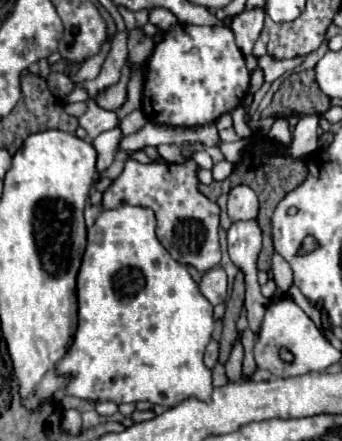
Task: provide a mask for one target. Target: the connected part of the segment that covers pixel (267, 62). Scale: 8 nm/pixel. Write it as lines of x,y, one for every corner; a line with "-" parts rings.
264,55
264,57
258,59
258,67
260,67
262,73
264,73
264,81
272,83
272,81
278,79
280,75
293,71
304,59
305,56
298,56
292,59
277,60
268,57
268,55

